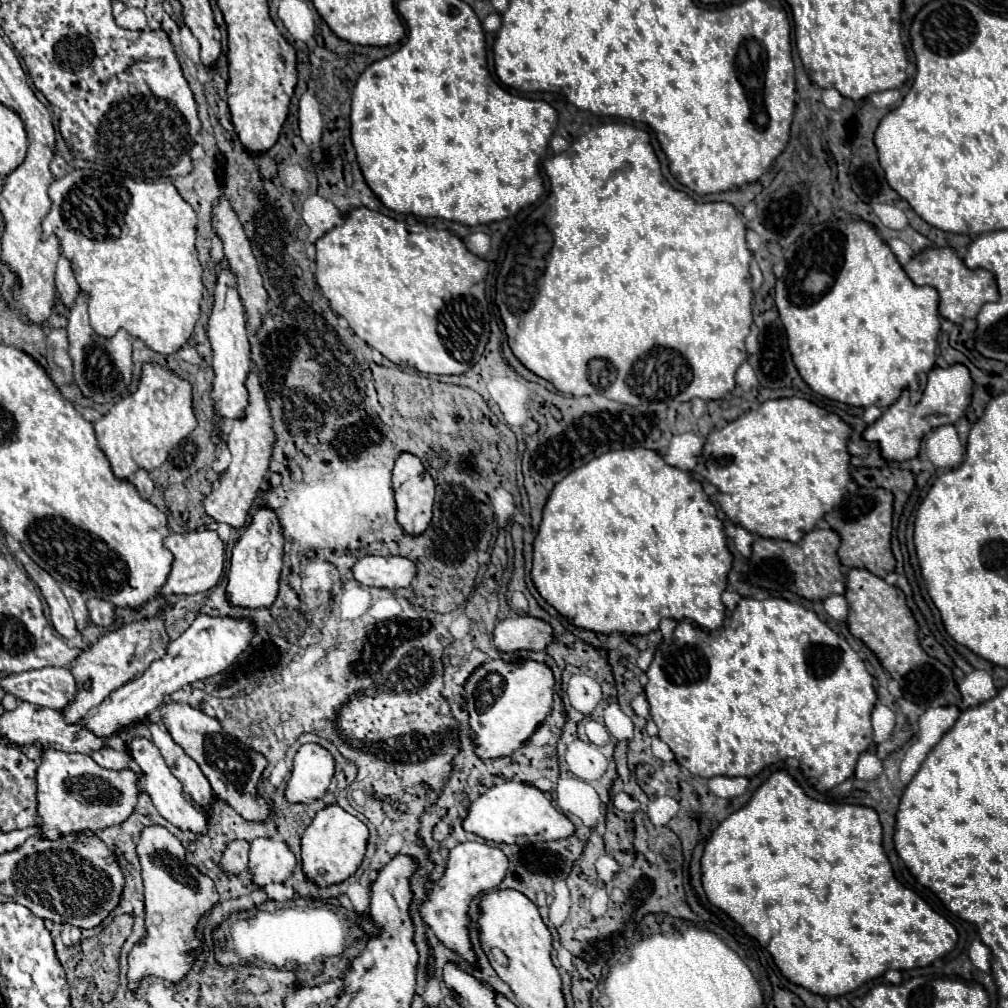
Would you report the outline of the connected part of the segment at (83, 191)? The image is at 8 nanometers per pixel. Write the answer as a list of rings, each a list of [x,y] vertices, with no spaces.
[[[72,170],[68,172],[64,178],[54,180],[48,188],[48,196],[52,198],[52,208],[46,214],[46,218],[42,220],[42,238],[48,238],[50,234],[56,234],[60,238],[60,246],[62,246],[62,254],[72,262],[72,270],[74,276],[78,280],[78,286],[82,290],[86,290],[86,294],[90,296],[90,304],[88,304],[88,314],[90,314],[90,326],[104,338],[114,336],[120,328],[128,330],[132,336],[140,338],[146,342],[148,348],[156,350],[158,354],[174,354],[178,352],[188,338],[194,332],[194,326],[200,318],[200,300],[202,300],[202,266],[198,260],[198,250],[196,250],[196,226],[198,226],[198,218],[196,212],[192,210],[192,206],[178,194],[176,186],[169,180],[136,180],[124,174],[104,174],[104,172],[96,172],[96,170]]]

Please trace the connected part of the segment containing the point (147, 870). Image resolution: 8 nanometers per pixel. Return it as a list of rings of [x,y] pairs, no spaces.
[[[146,826],[136,846],[144,880],[144,910],[146,910],[146,936],[134,944],[128,954],[128,988],[138,990],[142,978],[154,976],[170,984],[178,984],[202,954],[202,940],[196,936],[198,920],[210,912],[220,896],[214,882],[186,862],[182,842],[164,826]]]

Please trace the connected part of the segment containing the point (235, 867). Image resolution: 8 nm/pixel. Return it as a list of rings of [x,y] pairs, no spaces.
[[[234,840],[222,856],[222,868],[226,874],[242,874],[248,870],[248,848],[246,840]]]

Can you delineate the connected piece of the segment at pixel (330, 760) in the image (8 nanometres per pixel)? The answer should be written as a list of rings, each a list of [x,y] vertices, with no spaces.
[[[312,742],[302,744],[294,758],[294,768],[292,768],[292,778],[288,780],[286,798],[290,802],[314,802],[328,790],[332,776],[334,776],[334,756],[320,744]]]

